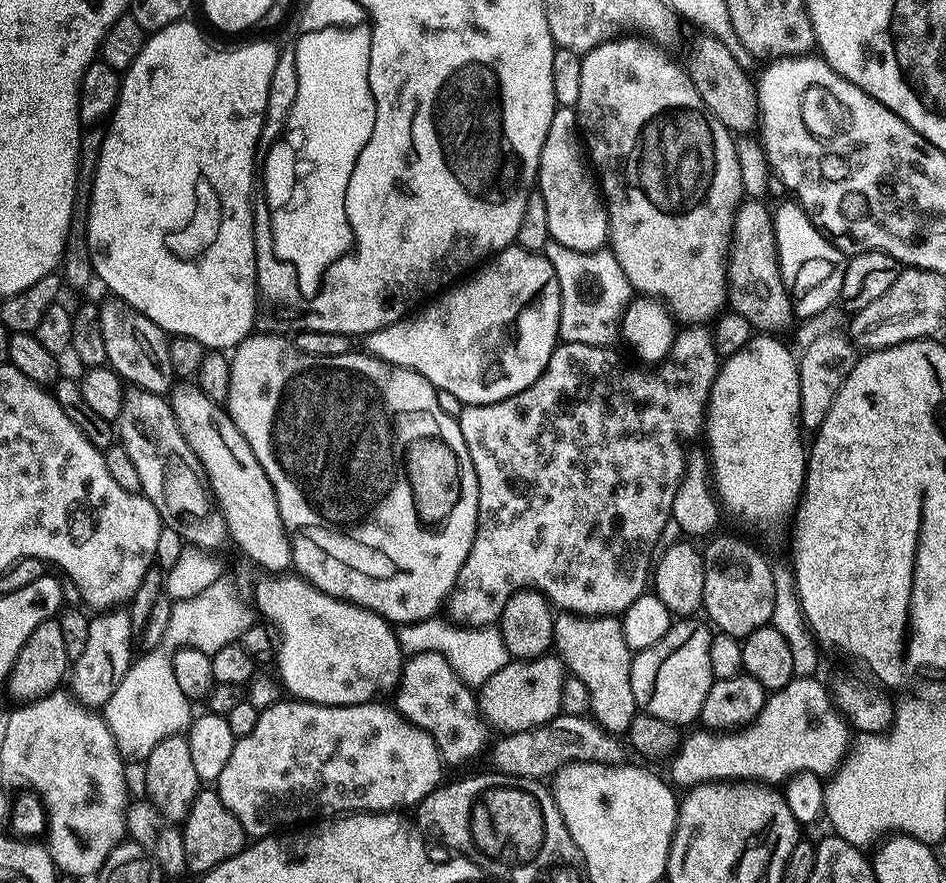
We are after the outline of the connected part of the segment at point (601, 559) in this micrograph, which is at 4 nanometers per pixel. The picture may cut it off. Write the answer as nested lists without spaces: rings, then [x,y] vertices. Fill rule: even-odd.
[[[691,325],[690,332],[692,332],[692,360],[686,361],[685,364],[665,363],[659,369],[660,376],[647,376],[636,368],[627,368],[623,358],[615,352],[615,347],[560,342],[550,354],[550,362],[546,362],[546,370],[542,370],[540,377],[532,385],[526,386],[526,390],[497,404],[465,406],[458,419],[462,438],[466,438],[466,450],[470,450],[470,462],[474,462],[474,470],[478,478],[478,518],[470,554],[466,562],[462,562],[462,570],[458,570],[456,587],[446,601],[447,607],[449,609],[452,607],[450,616],[453,621],[473,626],[495,625],[503,614],[503,607],[506,606],[507,600],[516,591],[522,589],[536,589],[557,609],[581,616],[622,614],[638,597],[645,595],[650,584],[650,573],[654,568],[656,543],[659,542],[664,527],[667,524],[669,526],[672,520],[675,495],[678,494],[685,475],[688,464],[686,463],[687,444],[699,432],[701,435],[705,431],[708,401],[712,399],[712,387],[722,363],[720,351],[716,349],[715,335],[705,325]]]

